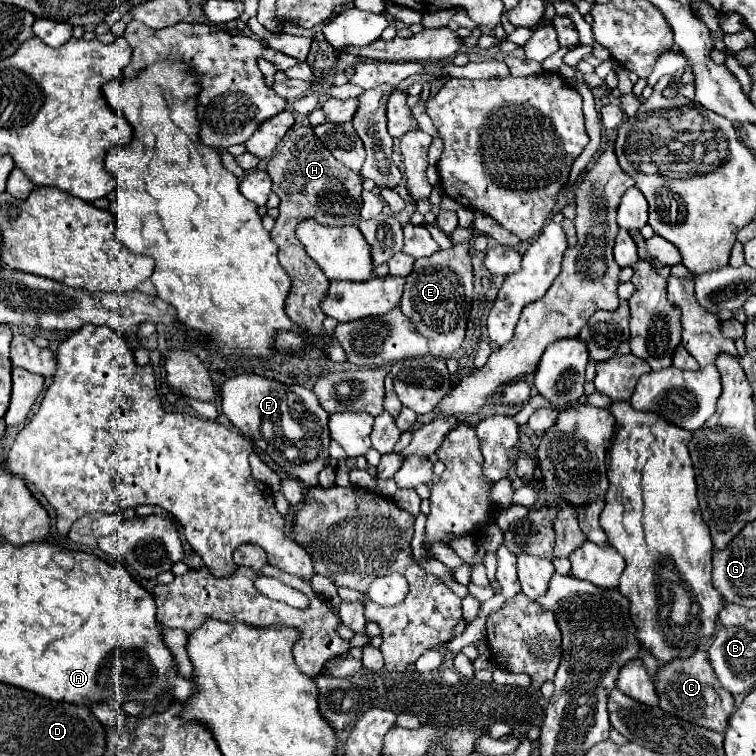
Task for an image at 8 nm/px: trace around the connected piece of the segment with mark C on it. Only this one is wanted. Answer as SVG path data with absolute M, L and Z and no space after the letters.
M697 651L697 655L685 661L675 661L659 667L657 677L653 681L659 695L659 707L663 711L669 711L671 715L677 715L685 721L697 723L717 733L725 731L727 719L735 709L735 699L729 691L721 687L721 683L717 683L717 675L709 663L707 651Z

